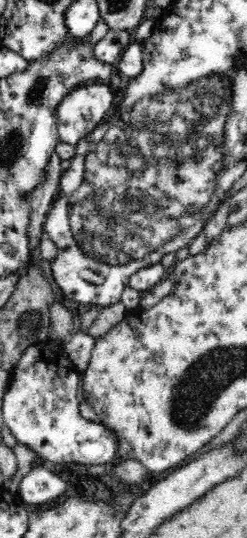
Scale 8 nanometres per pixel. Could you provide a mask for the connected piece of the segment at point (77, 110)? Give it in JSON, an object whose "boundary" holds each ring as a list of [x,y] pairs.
{"boundary":[[[91,81],[74,87],[62,100],[56,111],[59,141],[75,146],[82,137],[86,138],[91,131],[94,131],[104,121],[106,113],[110,111],[110,107],[114,103],[114,96],[109,82]]]}

